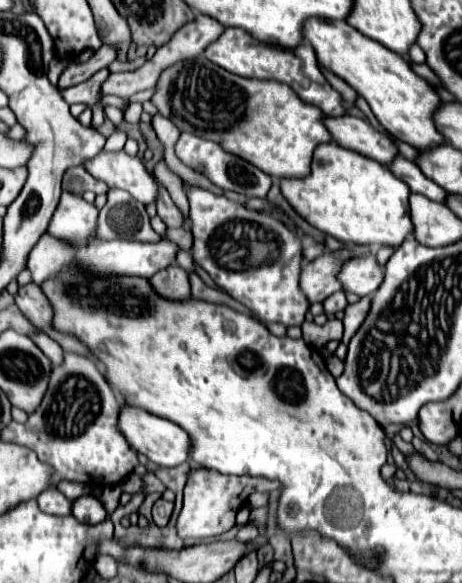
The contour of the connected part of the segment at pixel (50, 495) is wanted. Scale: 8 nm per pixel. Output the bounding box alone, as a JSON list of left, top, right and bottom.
[37,489,71,515]

